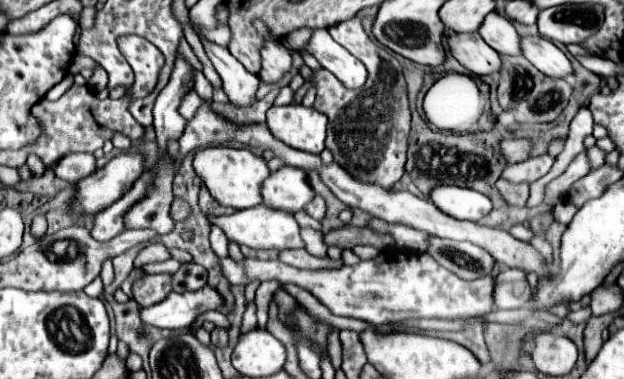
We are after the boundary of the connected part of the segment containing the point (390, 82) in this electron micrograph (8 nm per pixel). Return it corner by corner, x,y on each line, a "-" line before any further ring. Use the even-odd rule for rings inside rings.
357,17
329,27
329,33
367,67
369,77
363,87
347,89
335,75
327,73
325,69
313,73
313,85
317,87
317,99
313,107
329,119
329,137
325,147
333,153
335,163
339,163
357,181
391,189
405,173
403,167
411,123
403,67
389,49
379,45
363,31
361,19

